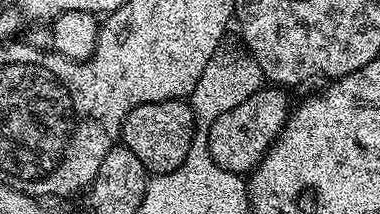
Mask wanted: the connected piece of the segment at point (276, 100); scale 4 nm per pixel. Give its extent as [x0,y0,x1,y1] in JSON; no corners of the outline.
[204,85,292,177]

